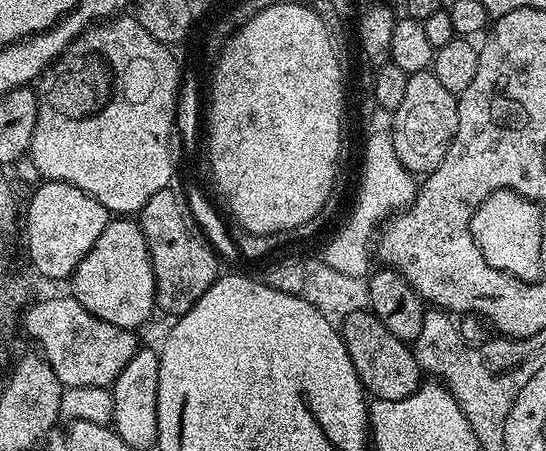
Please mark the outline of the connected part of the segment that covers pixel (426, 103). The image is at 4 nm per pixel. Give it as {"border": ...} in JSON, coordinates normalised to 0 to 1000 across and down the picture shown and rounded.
{"border":[[[789,153],[747,166],[744,213],[718,255],[714,295],[729,355],[756,390],[780,390],[810,364],[810,346],[817,346],[832,293],[839,293],[837,224],[837,211],[824,206]]]}

